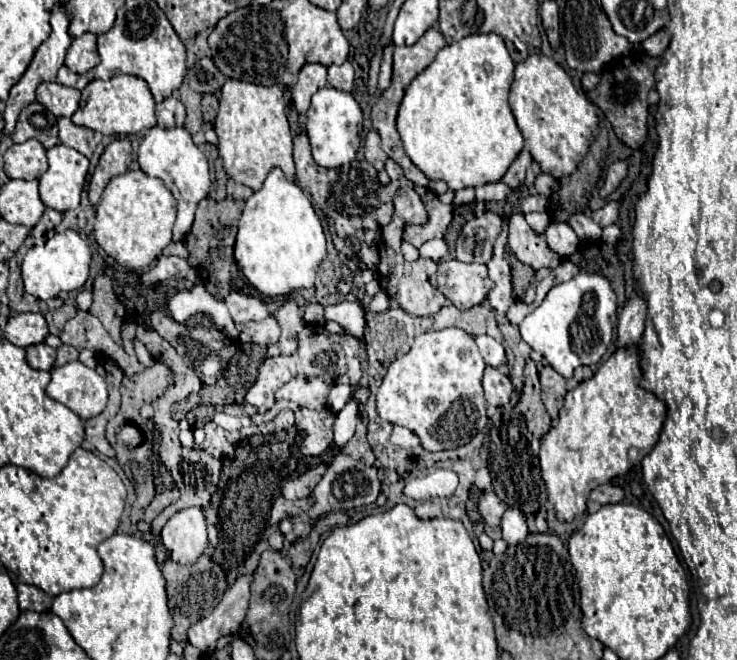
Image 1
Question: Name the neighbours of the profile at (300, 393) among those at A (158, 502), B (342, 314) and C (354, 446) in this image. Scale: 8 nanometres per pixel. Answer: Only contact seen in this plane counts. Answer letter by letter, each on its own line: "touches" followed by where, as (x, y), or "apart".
A: apart
B: apart
C: apart

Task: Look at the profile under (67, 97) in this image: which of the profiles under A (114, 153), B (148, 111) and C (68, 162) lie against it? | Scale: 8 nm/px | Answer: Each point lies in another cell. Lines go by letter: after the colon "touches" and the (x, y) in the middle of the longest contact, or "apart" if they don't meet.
A: apart
B: touches (79, 103)
C: apart

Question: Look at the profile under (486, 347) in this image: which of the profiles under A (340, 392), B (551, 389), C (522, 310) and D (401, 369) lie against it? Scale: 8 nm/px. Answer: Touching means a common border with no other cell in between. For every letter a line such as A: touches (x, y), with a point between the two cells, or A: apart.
A: apart
B: apart
C: apart
D: touches (479, 352)

